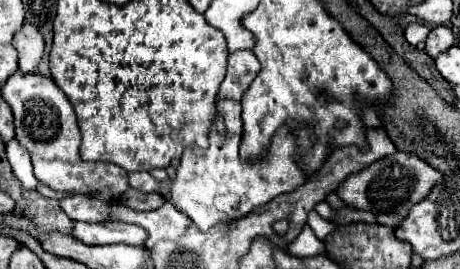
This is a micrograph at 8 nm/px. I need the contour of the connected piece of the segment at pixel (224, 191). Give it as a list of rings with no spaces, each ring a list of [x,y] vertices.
[[[215,98],[215,120],[209,130],[209,148],[185,148],[175,180],[171,180],[171,202],[183,210],[191,222],[207,232],[219,222],[241,218],[253,208],[267,204],[279,194],[293,192],[305,182],[297,166],[297,138],[289,130],[277,130],[269,144],[269,154],[257,160],[257,166],[241,162],[239,146],[243,138],[241,104],[235,100]]]

